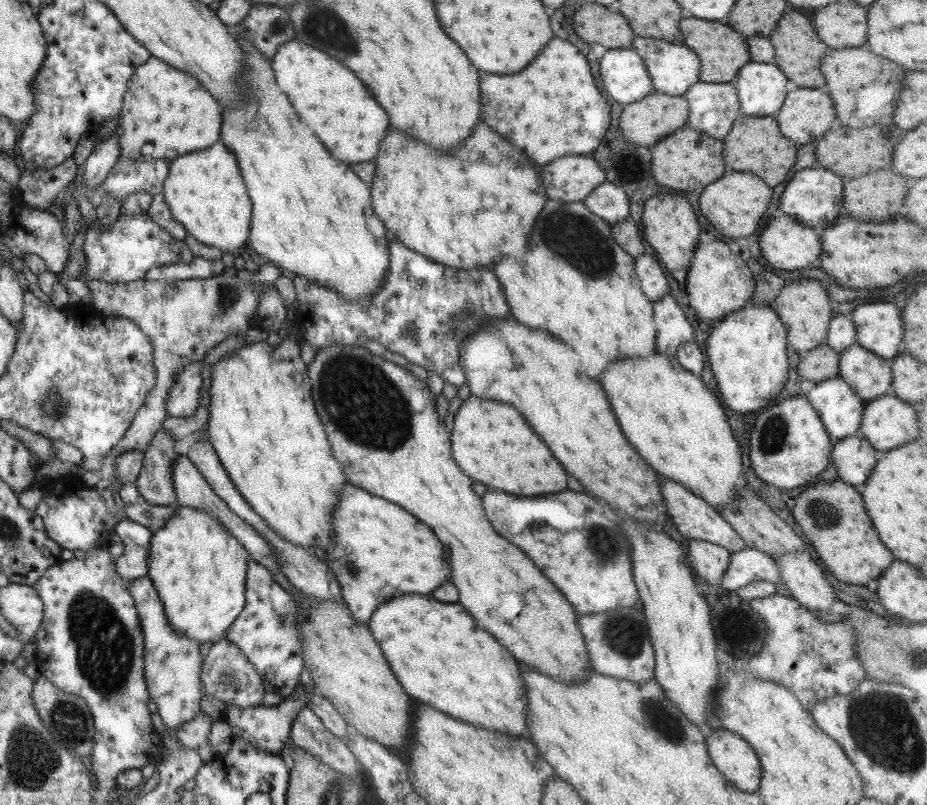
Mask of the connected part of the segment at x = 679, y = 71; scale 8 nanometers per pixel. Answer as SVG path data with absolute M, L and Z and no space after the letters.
M635 38L633 48L637 56L643 60L647 73L651 77L652 90L667 96L684 96L691 84L699 81L700 62L697 55L685 46L667 44L653 38Z

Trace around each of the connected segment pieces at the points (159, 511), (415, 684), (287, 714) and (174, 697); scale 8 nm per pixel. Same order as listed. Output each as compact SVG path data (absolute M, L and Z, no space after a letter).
M139 500L135 505L124 505L123 514L127 520L155 532L156 529L163 528L163 525L174 516L174 510L173 507L157 506Z
M417 593L395 596L379 604L366 625L403 692L411 698L455 720L529 740L517 662L456 602L435 602Z
M303 688L301 695L289 696L287 699L280 700L274 706L256 706L247 708L237 708L237 706L226 705L225 714L221 717L231 728L231 739L235 735L243 738L252 748L259 748L268 754L284 755L284 744L287 738L290 738L290 727L295 716L298 716L299 710L305 707L305 700L309 694Z
M137 576L127 583L127 591L135 605L139 627L143 633L143 677L147 685L147 694L157 707L157 713L163 725L172 729L181 729L183 724L200 713L199 701L205 688L200 683L200 666L203 659L199 653L199 642L179 632L173 632L165 618L163 606L157 596L151 580Z

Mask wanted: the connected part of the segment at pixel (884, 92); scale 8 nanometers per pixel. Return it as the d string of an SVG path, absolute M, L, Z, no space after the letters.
M865 48L831 50L823 55L819 64L821 64L819 70L823 74L825 86L829 88L829 98L833 100L835 114L840 124L861 129L893 114L895 106L885 104L897 104L897 94L905 78L905 70L901 66L875 56Z

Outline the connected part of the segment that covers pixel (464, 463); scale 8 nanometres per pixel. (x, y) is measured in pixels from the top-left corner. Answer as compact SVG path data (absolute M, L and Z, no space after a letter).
M475 396L468 398L459 405L457 416L453 420L449 440L450 449L453 452L453 460L461 468L465 476L469 476L475 482L481 482L489 488L497 488L507 494L523 494L523 496L537 496L537 494L547 494L547 492L561 492L567 488L565 484L565 472L559 466L559 462L551 456L551 452L545 448L545 444L531 432L531 428L525 424L521 414L513 410L509 404L501 402L489 402L489 400L479 400Z

